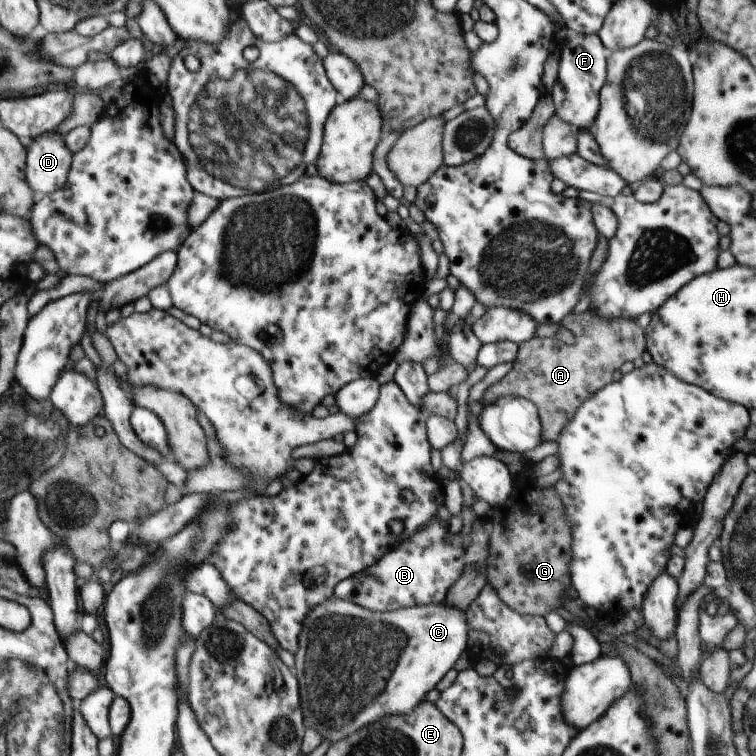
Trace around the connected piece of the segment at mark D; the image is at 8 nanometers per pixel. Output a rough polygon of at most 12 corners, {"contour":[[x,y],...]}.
{"contour":[[59,129],[28,146],[38,200],[67,185],[74,153]]}

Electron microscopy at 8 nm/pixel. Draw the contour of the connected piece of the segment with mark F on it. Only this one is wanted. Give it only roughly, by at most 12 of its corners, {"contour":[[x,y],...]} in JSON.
{"contour":[[565,30],[551,88],[554,114],[576,130],[598,116],[608,51]]}

